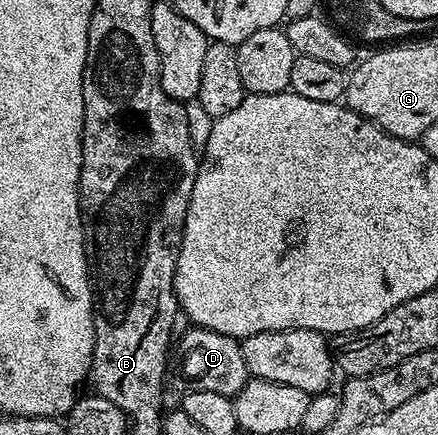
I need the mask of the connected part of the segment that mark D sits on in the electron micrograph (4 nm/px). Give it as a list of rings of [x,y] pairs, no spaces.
[[[188,328],[183,338],[176,340],[169,357],[169,369],[176,373],[187,389],[217,391],[217,395],[235,398],[249,380],[240,342],[229,335],[221,335],[212,329]]]

